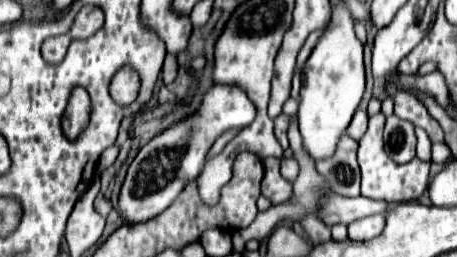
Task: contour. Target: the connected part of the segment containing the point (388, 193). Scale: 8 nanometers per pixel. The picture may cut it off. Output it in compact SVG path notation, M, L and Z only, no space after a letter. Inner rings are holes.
M383 112L369 116L369 128L365 136L359 140L359 166L361 166L361 194L373 200L387 200L387 202L413 202L417 200L427 184L429 184L429 162L419 158L407 164L395 164L383 150L381 130L385 124Z

